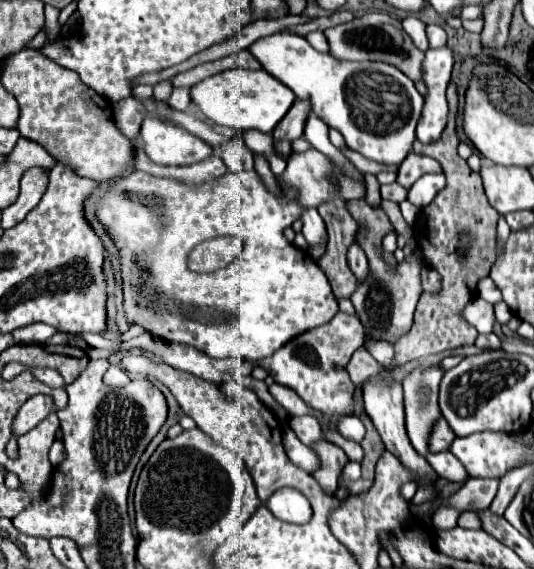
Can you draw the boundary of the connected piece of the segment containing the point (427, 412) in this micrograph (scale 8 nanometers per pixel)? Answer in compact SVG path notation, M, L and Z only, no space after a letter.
M438 366L426 370L414 370L404 380L404 406L406 406L406 430L412 446L420 454L428 454L428 436L432 424L440 418L438 410L438 386L442 380Z

